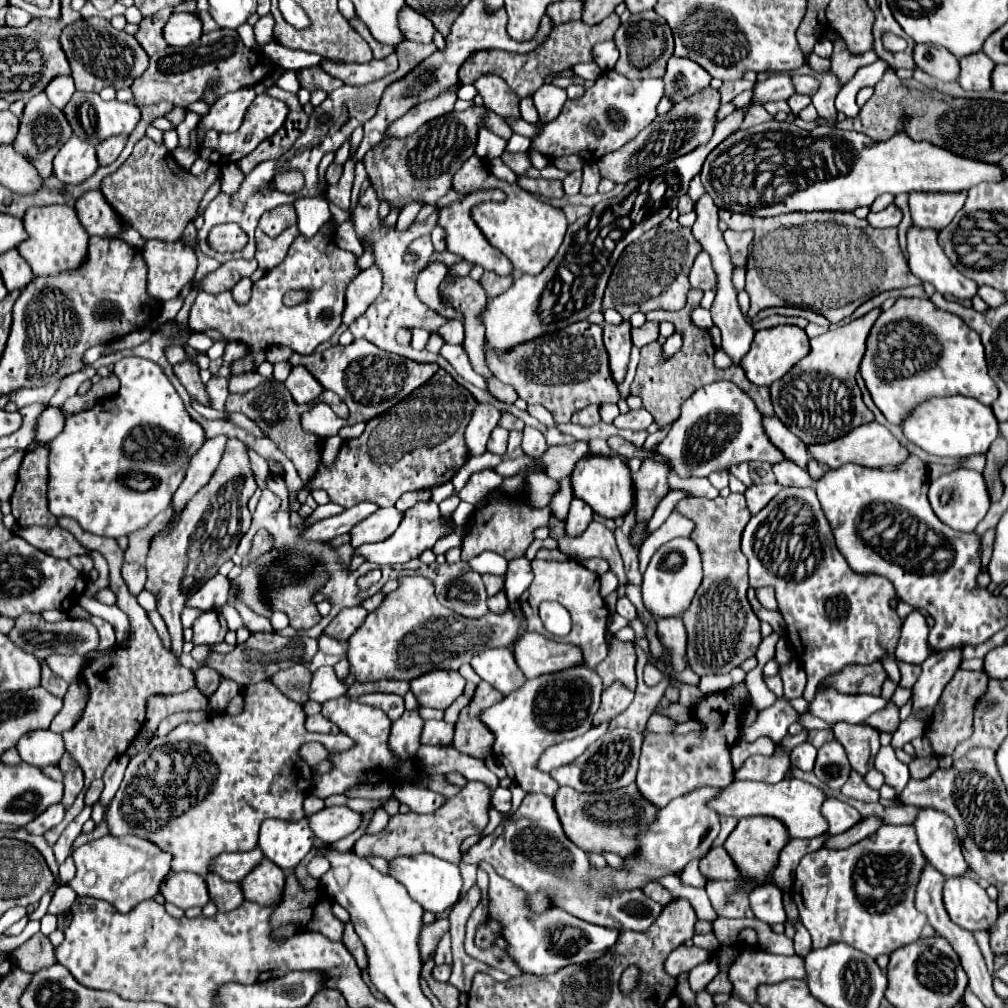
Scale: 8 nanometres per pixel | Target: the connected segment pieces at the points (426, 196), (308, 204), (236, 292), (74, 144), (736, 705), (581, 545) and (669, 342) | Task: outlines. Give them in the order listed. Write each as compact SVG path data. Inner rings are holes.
M470 107L466 111L452 111L436 121L428 121L428 125L422 125L412 137L400 141L380 141L362 159L366 173L378 191L378 197L388 199L392 209L404 207L414 199L436 205L436 201L452 189L452 173L456 173L456 169L460 169L460 165L470 155L474 155L476 129L482 123L505 140L509 140L512 135L512 129L502 117L486 107Z
M300 197L300 201L296 201L294 207L300 217L298 229L300 229L302 237L308 237L308 239L314 237L318 233L318 229L322 227L322 223L326 223L330 219L328 203L324 199Z
M242 277L242 279L234 285L232 295L236 297L236 301L244 303L244 301L248 301L248 297L250 297L250 289L252 289L252 281L250 281L250 277Z
M72 135L70 141L54 157L54 175L70 185L84 181L96 169L98 159L94 145L88 145L88 141L82 141L76 135Z
M746 683L732 685L730 695L736 699L732 705L726 703L726 695L710 693L692 707L690 717L702 725L702 729L698 729L698 731L690 731L690 733L678 735L678 737L672 737L666 733L646 733L644 743L642 743L636 785L638 785L640 793L644 793L644 797L648 801L652 801L656 807L662 809L672 799L676 799L692 789L698 789L704 785L728 787L734 781L730 749L740 739L740 731L742 731L740 713L744 713L742 705L744 705L744 699L748 697ZM712 711L722 713L722 723L712 723Z
M550 517L550 535L560 541L560 551L566 555L578 555L578 557L602 557L610 563L610 571L618 577L619 585L626 583L622 557L616 547L614 533L606 529L602 523L592 523L582 537L568 537L564 533L564 521L558 521L556 517Z
M674 333L672 337L666 339L666 343L662 345L662 357L664 359L670 359L678 349L682 347L682 339L680 339L680 333Z

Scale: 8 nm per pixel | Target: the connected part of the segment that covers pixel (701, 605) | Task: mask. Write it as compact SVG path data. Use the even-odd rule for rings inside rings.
M730 493L726 499L686 497L676 503L674 511L694 521L690 539L698 545L704 565L704 581L698 587L688 613L682 617L688 631L688 667L698 677L730 673L744 659L754 657L762 641L760 621L746 599L748 561L740 551L740 535L750 521L746 499L736 493Z

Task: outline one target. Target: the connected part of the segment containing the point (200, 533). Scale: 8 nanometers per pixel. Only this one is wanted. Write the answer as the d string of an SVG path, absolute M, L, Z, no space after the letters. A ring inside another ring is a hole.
M228 439L224 457L212 479L190 499L176 527L166 535L156 535L150 543L146 561L148 579L144 587L158 599L158 609L162 609L162 617L172 637L172 653L176 653L178 660L184 645L180 609L184 609L184 601L188 601L204 581L212 579L220 565L236 553L240 537L250 527L252 515L248 511L248 499L254 491L256 481L248 463L246 445L240 439Z

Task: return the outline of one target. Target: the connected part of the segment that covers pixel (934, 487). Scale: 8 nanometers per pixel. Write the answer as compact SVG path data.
M964 467L930 481L928 501L930 501L936 517L942 523L946 523L948 527L962 531L962 533L972 533L990 509L990 495L988 495L982 473L978 473L974 469L964 469Z

